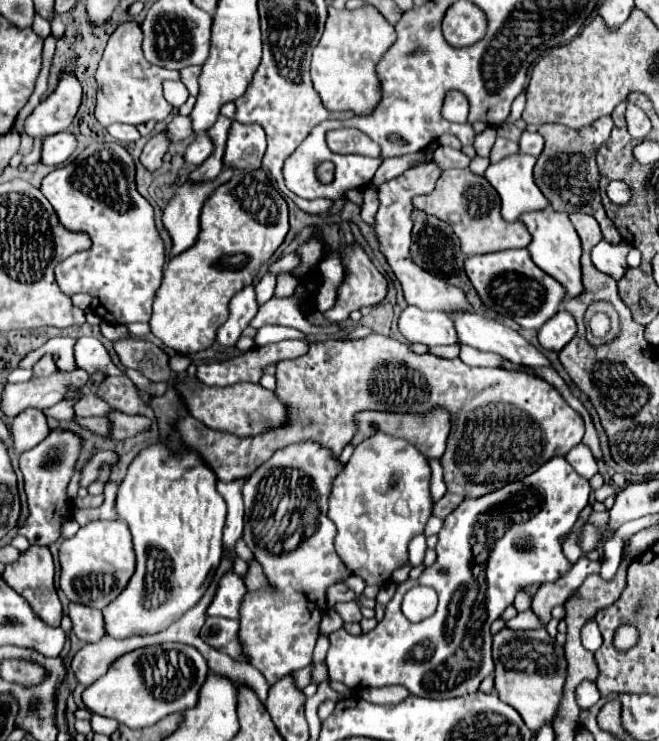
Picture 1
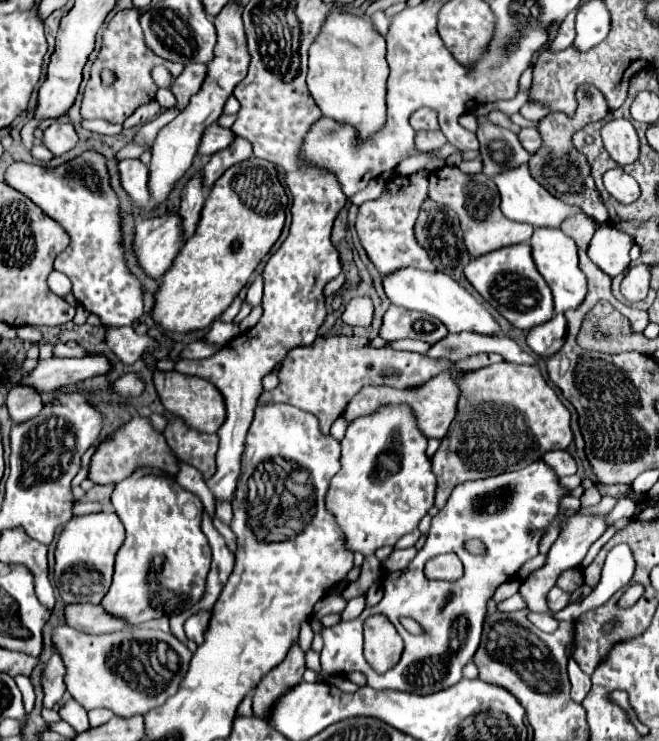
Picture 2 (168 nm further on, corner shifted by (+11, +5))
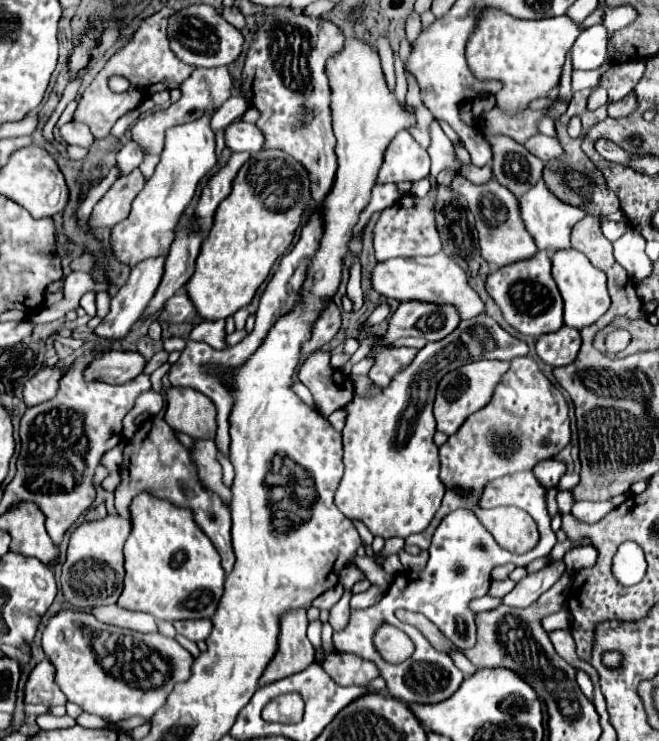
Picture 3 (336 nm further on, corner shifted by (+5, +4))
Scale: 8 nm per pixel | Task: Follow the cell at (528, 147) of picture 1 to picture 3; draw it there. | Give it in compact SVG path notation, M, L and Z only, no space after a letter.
M536 134L532 138L528 138L524 142L526 150L532 152L534 156L538 156L540 160L552 160L552 158L558 158L562 154L562 146L556 138L550 138L550 136L544 136L544 134Z

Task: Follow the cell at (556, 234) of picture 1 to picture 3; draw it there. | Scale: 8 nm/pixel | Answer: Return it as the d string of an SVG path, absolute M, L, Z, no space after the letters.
M570 248L570 250L558 250L552 256L552 276L558 284L558 290L564 300L564 324L572 328L584 328L592 322L596 322L610 306L610 296L606 290L606 274L592 266L588 258Z

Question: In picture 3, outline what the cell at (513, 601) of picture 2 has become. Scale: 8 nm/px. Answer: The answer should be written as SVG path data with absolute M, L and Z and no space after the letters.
M484 596L484 598L472 602L472 608L476 612L488 612L488 610L498 608L498 606L502 606L502 600L500 598L494 598L494 596Z

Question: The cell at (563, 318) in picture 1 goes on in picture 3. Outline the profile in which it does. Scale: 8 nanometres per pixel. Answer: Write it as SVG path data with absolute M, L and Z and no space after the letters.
M562 326L556 332L542 334L536 342L536 352L542 362L550 366L566 366L570 364L580 350L580 332L574 328Z

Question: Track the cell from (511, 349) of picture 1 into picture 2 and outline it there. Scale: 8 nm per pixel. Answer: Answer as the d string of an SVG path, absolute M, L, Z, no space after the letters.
M404 267L390 275L384 275L382 283L392 305L438 317L448 327L450 333L460 333L460 331L474 331L482 335L500 333L498 323L488 313L488 309L482 303L478 303L454 277L446 273L440 273L440 271L430 273L430 271L422 271L414 267Z

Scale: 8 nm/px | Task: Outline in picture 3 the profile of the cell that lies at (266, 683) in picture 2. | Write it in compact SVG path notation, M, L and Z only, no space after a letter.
M292 610L280 620L280 640L274 660L260 678L260 686L296 674L314 662L314 648L306 636L306 610Z

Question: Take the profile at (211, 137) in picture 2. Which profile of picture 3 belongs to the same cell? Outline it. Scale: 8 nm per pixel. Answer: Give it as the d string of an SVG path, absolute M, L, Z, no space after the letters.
M234 122L224 130L224 144L232 152L258 152L264 144L264 136L254 124Z

